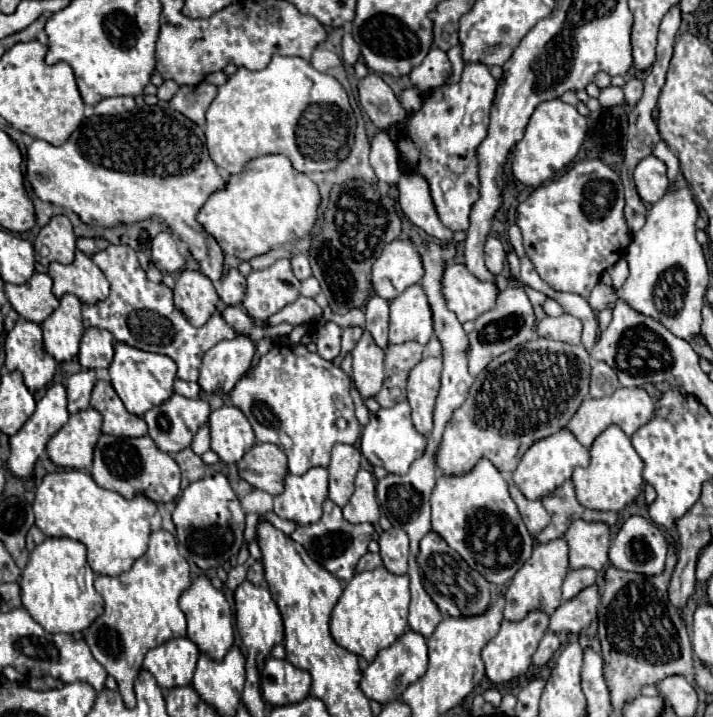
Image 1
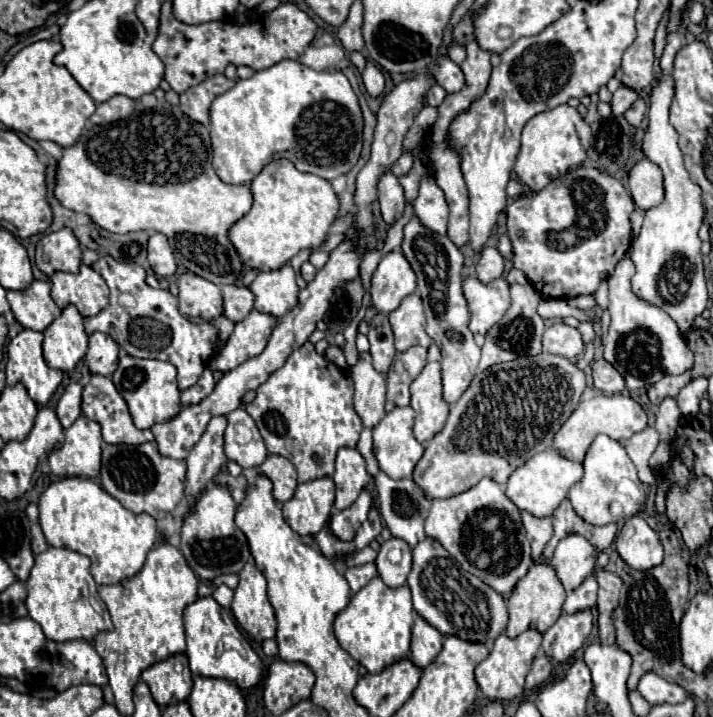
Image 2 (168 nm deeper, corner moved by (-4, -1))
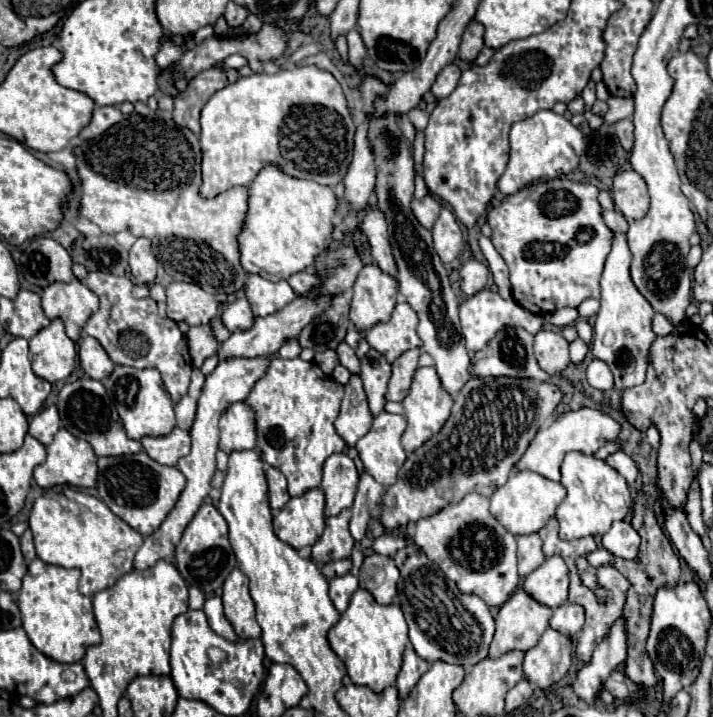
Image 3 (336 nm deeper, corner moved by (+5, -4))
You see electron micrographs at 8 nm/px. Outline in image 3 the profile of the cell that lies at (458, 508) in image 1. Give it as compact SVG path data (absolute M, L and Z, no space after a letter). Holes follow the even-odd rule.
M466 495L460 503L448 505L428 519L420 519L414 525L412 539L456 583L460 593L478 595L488 607L500 607L520 583L516 573L516 539L496 523L496 517L488 511L488 503L482 495Z

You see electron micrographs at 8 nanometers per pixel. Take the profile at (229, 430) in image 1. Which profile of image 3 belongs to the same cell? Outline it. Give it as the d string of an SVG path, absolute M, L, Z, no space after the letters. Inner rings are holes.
M236 401L220 417L220 449L226 453L256 447L254 409L246 401Z

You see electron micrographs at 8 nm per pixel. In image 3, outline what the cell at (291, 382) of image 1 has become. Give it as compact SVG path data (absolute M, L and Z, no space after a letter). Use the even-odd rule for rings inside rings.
M276 357L246 397L246 403L256 411L256 445L262 449L264 461L288 479L288 493L292 497L320 487L324 461L344 451L346 445L334 429L342 397L344 385L324 375L314 361L306 363L300 357Z

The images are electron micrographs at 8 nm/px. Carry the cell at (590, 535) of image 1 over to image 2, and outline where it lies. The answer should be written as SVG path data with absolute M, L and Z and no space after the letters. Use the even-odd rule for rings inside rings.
M581 534L565 536L549 564L557 568L557 576L567 592L575 590L597 566L599 550Z

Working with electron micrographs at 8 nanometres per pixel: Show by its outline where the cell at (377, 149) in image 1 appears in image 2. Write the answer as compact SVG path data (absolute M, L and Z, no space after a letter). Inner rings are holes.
M387 170L379 176L377 190L379 190L377 194L379 194L379 202L381 202L381 214L387 224L393 224L405 208L403 186L401 186L399 178L391 170Z

